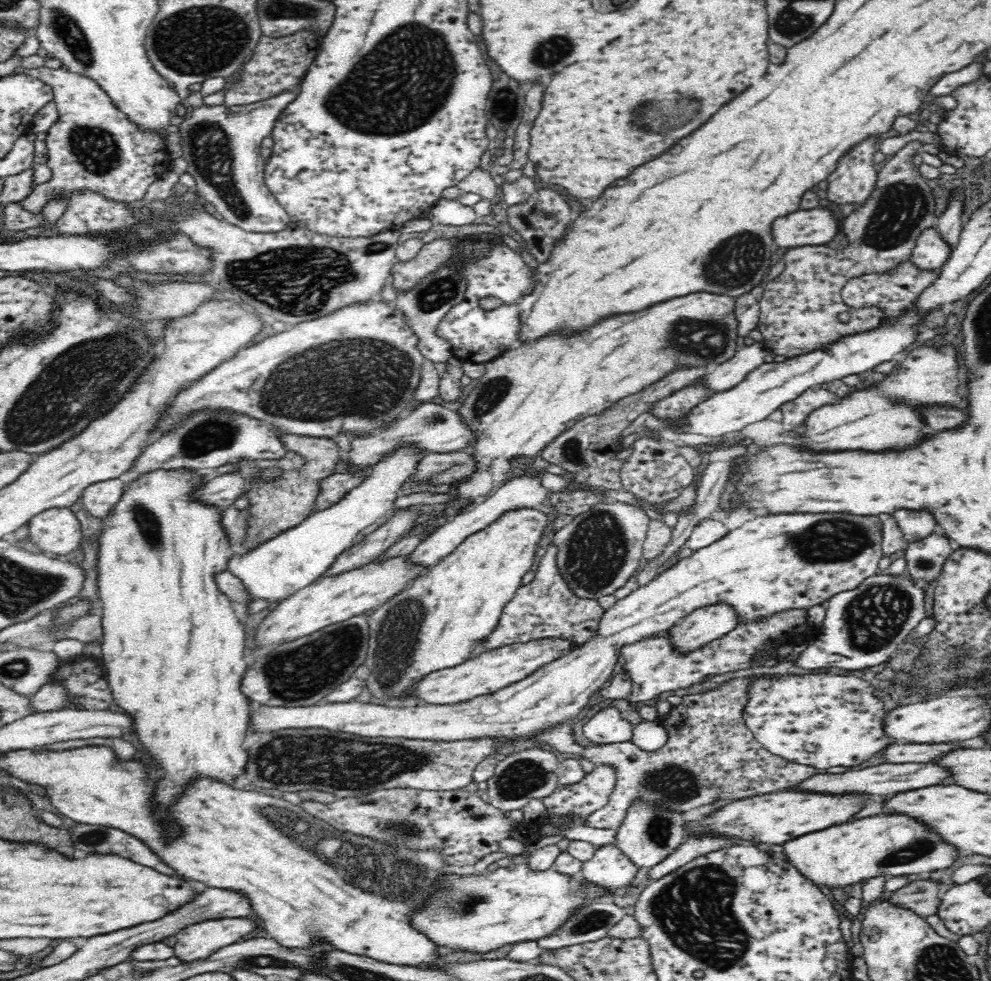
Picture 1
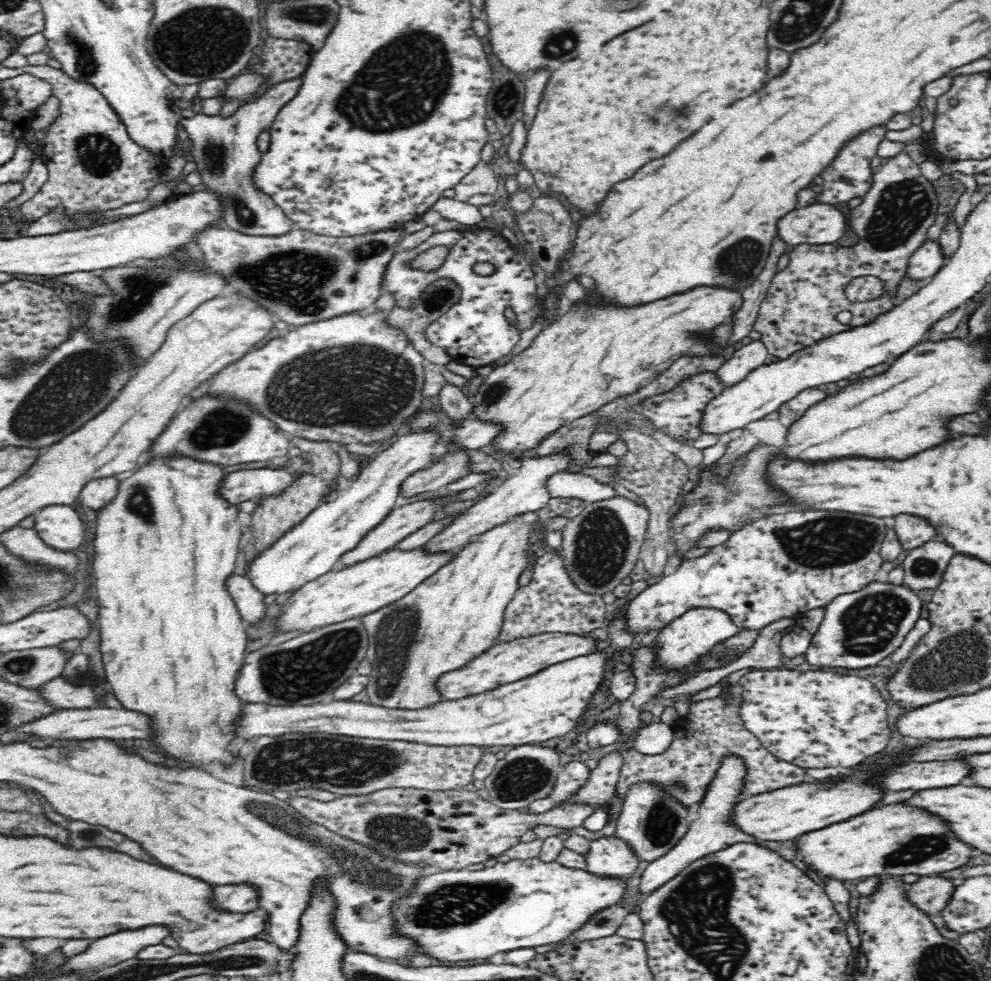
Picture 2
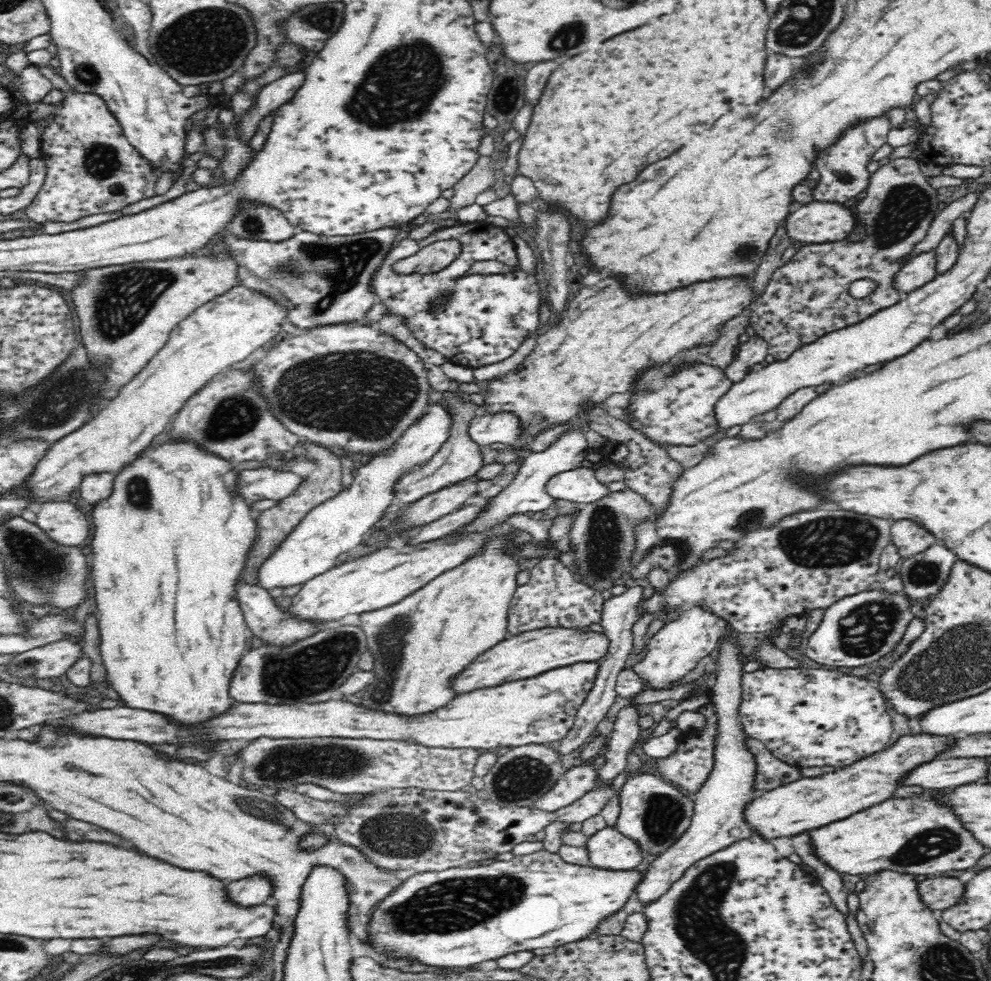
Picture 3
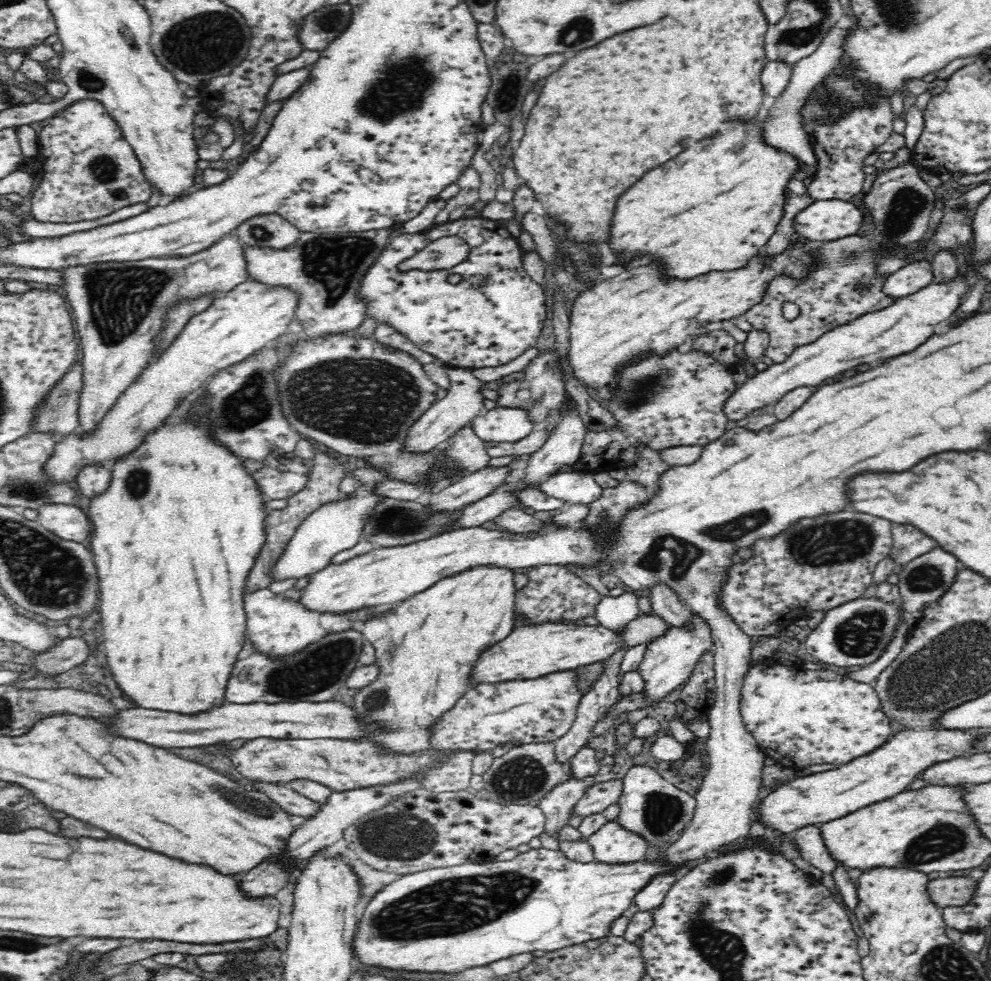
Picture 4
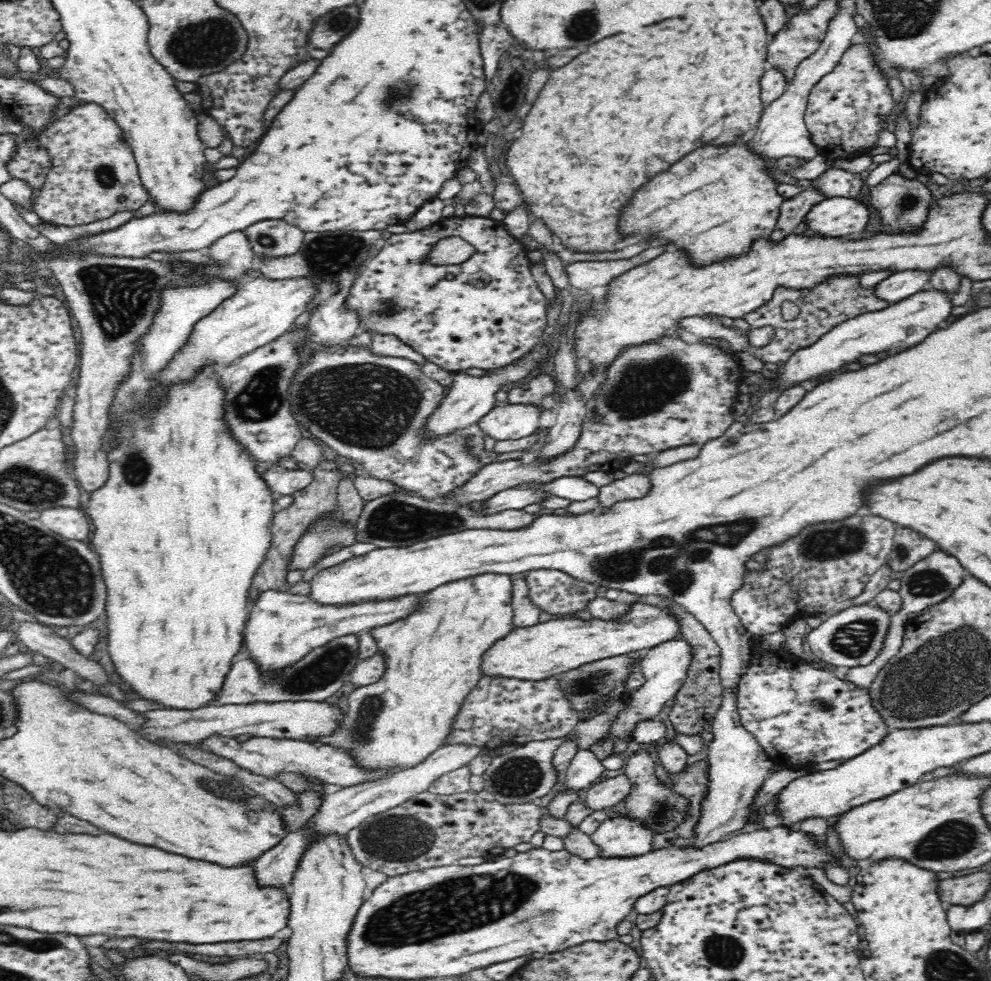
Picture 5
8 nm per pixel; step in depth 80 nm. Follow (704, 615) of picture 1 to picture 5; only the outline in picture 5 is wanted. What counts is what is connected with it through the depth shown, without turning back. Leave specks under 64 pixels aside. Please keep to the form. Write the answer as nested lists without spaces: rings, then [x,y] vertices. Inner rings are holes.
[[[679,639],[666,642],[656,648],[648,649],[648,651],[650,654],[640,664],[640,670],[644,673],[646,682],[636,688],[625,687],[624,694],[620,698],[622,708],[618,710],[607,728],[608,738],[612,738],[614,744],[620,744],[620,741],[624,742],[625,740],[634,742],[634,728],[640,722],[654,720],[666,708],[666,705],[672,702],[682,683],[686,680],[691,657],[686,640]]]

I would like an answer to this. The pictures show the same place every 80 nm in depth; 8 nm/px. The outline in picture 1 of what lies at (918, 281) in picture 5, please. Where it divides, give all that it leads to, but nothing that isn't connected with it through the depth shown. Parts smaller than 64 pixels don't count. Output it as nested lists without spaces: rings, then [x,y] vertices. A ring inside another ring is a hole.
[[[936,226],[922,232],[911,254],[911,263],[919,272],[938,271],[950,256],[951,248],[941,239]]]

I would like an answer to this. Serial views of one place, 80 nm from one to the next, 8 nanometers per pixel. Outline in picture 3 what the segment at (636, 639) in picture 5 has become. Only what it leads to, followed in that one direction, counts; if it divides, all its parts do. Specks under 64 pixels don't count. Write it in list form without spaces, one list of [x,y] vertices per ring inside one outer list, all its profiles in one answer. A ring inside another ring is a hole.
[[[544,627],[513,635],[483,652],[457,676],[454,688],[458,694],[513,680],[534,678],[544,672],[572,664],[598,662],[608,654],[611,646],[610,638],[605,632],[593,632],[589,628]]]

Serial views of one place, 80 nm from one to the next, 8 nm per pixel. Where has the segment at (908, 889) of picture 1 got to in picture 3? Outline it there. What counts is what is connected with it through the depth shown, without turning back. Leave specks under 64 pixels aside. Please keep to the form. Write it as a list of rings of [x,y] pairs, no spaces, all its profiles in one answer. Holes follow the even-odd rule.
[[[959,875],[928,877],[918,884],[918,889],[925,904],[937,913],[962,903],[966,894],[966,884]]]

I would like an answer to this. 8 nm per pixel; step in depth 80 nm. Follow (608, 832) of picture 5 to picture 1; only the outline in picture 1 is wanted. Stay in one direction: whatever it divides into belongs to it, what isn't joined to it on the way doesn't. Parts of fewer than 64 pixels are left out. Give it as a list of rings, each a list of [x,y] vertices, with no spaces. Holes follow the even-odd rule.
[[[616,842],[612,844],[606,844],[606,846],[600,846],[594,850],[594,856],[590,860],[583,862],[584,880],[588,880],[592,883],[604,885],[604,887],[610,887],[614,894],[618,889],[624,890],[628,884],[635,878],[639,868],[626,854],[619,848]]]

